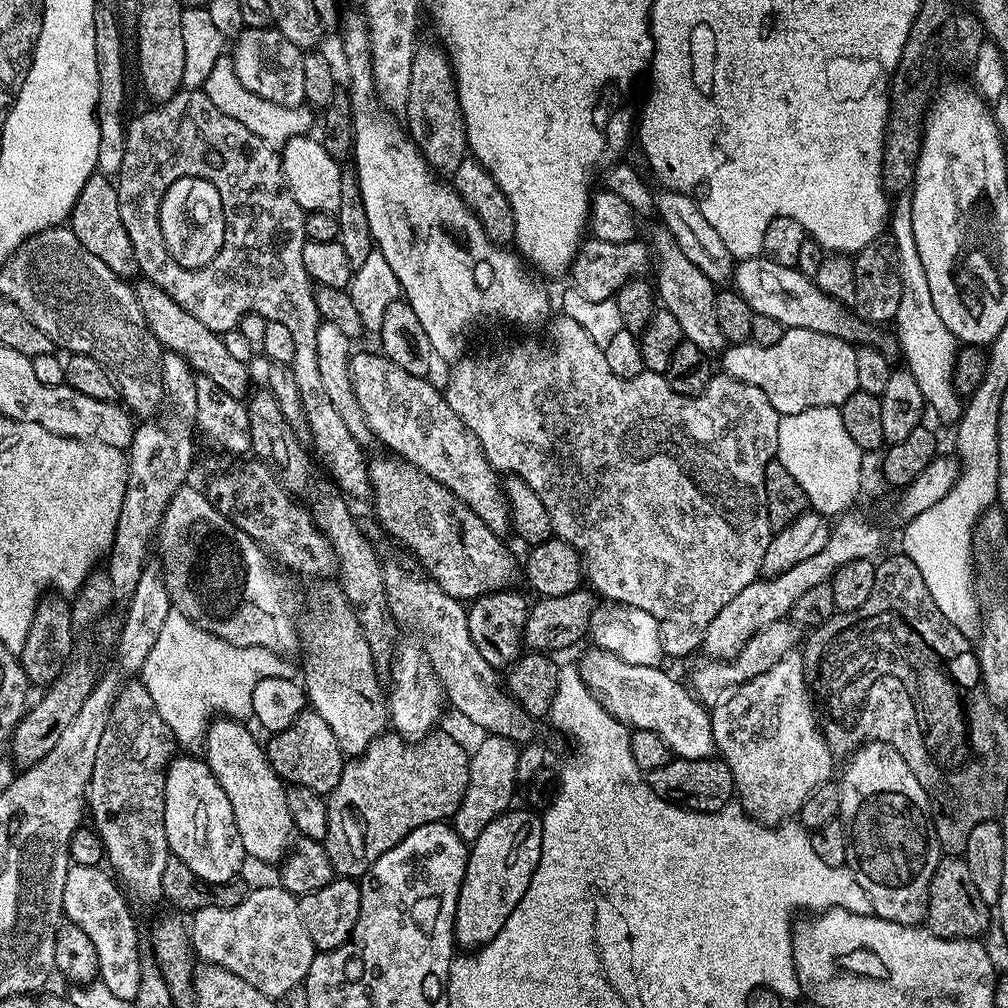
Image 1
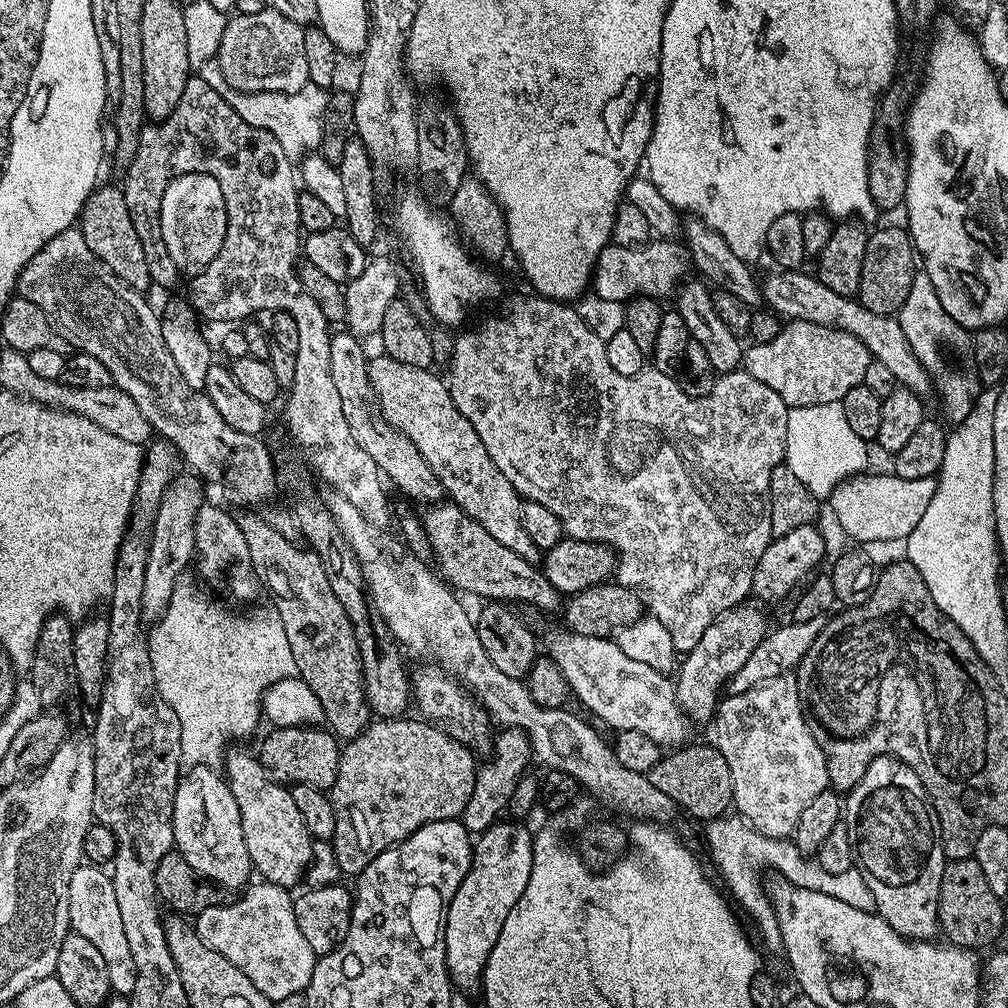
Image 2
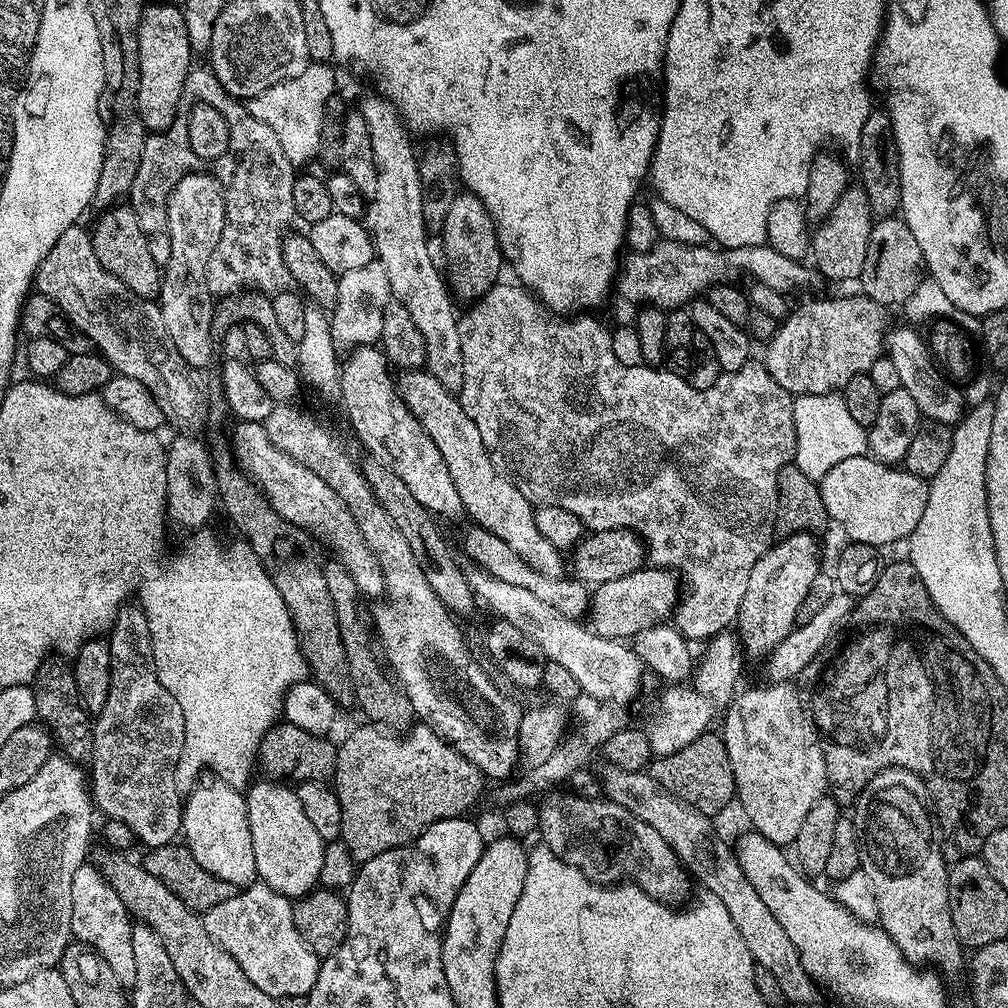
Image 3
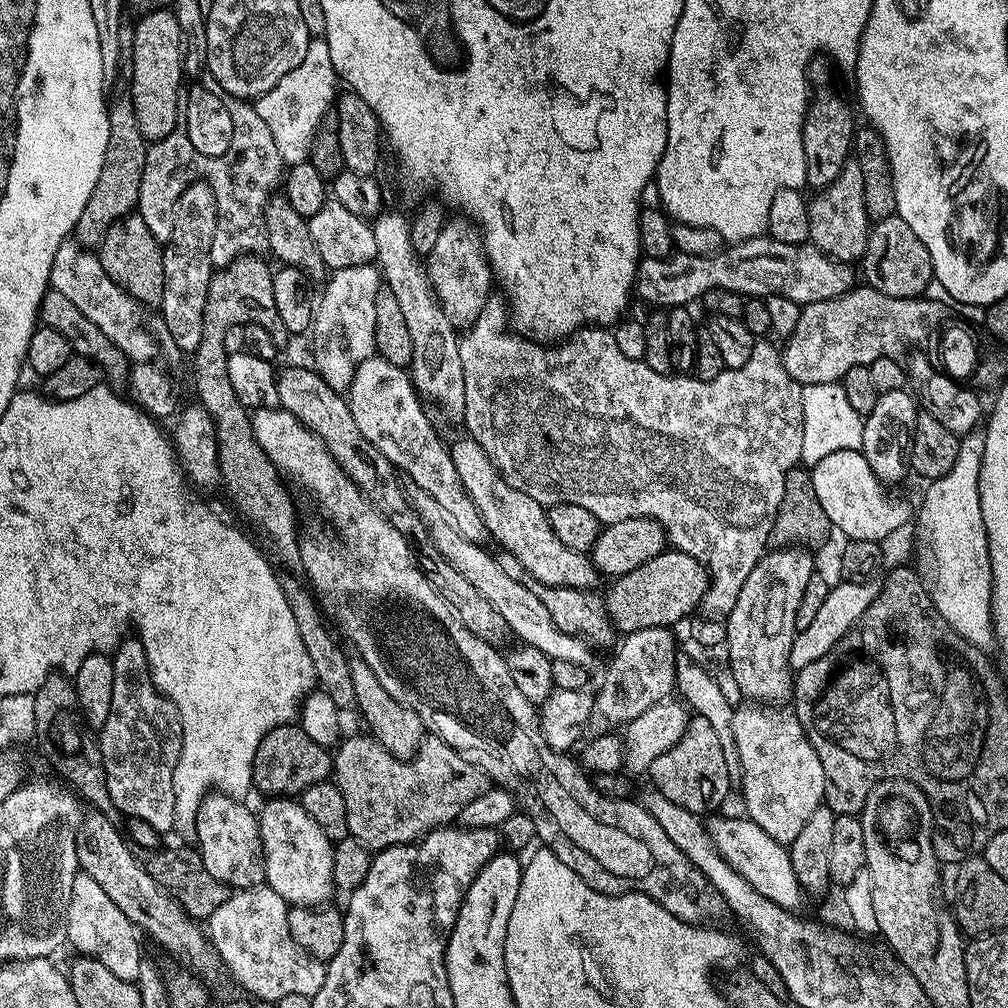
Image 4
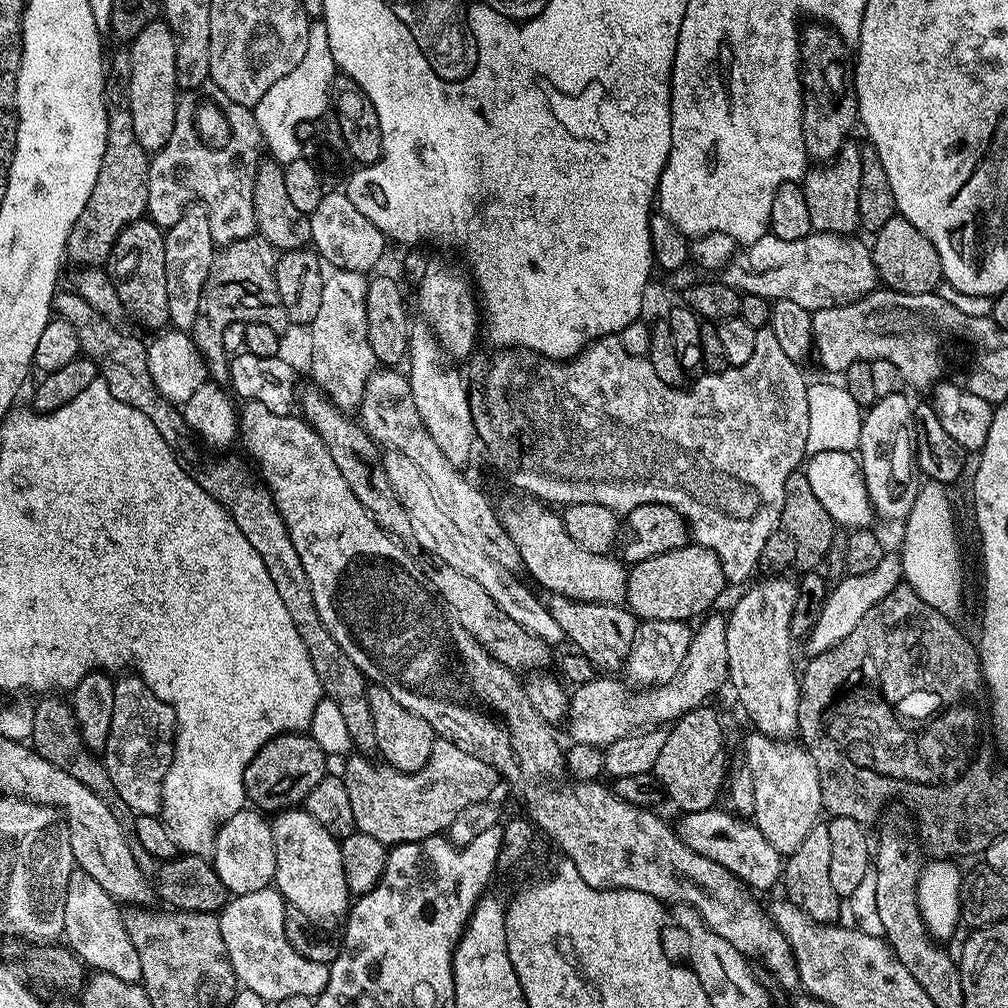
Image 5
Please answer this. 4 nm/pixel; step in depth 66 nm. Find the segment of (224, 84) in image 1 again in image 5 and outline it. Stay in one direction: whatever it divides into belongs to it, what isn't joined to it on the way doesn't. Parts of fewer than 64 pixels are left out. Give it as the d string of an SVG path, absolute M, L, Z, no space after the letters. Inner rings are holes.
M316 18L309 23L306 54L302 54L302 62L290 70L254 105L256 125L260 131L263 147L268 147L267 155L277 164L285 166L302 156L302 145L298 135L305 124L319 120L330 108L330 97L333 95L332 79L338 76L334 62L334 54L330 54L330 38L326 34L323 19Z

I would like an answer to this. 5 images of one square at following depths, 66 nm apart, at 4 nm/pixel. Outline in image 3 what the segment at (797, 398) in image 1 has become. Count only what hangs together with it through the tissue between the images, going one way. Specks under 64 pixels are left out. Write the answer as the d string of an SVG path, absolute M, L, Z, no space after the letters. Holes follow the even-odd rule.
M840 296L837 300L810 300L791 309L783 317L771 340L767 341L768 353L762 357L762 363L768 373L793 397L806 394L839 393L850 378L868 373L875 360L881 359L884 352L884 334L890 327L885 305L874 302L869 296Z

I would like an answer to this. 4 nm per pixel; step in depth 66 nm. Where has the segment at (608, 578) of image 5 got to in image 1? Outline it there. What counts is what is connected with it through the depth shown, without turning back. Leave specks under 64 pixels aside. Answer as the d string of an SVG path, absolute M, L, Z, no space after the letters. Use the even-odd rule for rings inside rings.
M353 351L348 362L354 394L358 398L358 406L362 408L364 421L368 423L369 433L373 437L377 436L388 447L385 449L391 450L397 457L414 465L419 472L424 472L450 489L466 507L478 514L478 518L482 518L482 522L486 522L486 526L495 536L507 537L510 532L508 499L504 496L501 477L486 458L478 438L466 427L462 418L458 418L458 414L450 410L448 399L439 387L436 389L431 384L431 379L409 374L402 370L402 366L394 366L388 356L376 352Z

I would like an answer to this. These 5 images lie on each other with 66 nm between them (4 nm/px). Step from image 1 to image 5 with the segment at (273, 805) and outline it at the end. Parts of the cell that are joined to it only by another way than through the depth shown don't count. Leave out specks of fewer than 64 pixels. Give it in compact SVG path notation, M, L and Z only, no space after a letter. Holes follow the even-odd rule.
M299 807L275 813L271 821L276 878L274 887L291 907L302 910L313 921L327 916L343 917L350 907L346 874L342 870L340 841L322 830L310 814Z

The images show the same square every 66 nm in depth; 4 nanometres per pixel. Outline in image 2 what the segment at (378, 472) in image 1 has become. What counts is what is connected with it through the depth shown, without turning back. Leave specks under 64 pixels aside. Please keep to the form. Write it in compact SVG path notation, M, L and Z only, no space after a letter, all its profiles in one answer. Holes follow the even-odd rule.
M440 502L433 508L436 508L433 512L423 513L422 523L432 547L435 563L440 563L439 575L457 593L473 592L476 596L485 596L483 599L488 602L516 602L512 600L518 600L526 604L533 604L534 607L541 608L544 612L550 611L551 608L559 609L561 607L562 594L557 588L550 586L543 571L533 561L522 558L518 554L514 554L514 550L502 546L502 542L498 542L498 538L492 537L490 530L482 530L482 526L478 526L478 522L474 522L474 518L470 518L470 514L463 512L456 504Z

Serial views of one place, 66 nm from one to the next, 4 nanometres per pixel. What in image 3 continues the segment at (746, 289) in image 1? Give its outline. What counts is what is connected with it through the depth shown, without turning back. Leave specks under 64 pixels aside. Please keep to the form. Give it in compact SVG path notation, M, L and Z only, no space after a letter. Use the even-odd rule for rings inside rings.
M889 327L884 334L884 352L886 358L894 362L894 370L898 370L903 395L914 398L924 420L937 420L949 426L959 422L966 411L965 393L938 371L938 364L923 335L920 337L912 328Z

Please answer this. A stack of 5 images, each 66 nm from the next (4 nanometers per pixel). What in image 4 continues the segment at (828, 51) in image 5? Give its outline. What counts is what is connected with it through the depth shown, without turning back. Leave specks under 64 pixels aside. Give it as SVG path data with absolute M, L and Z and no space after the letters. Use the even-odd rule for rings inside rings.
M816 56L807 68L812 99L804 117L803 154L806 156L805 183L814 190L828 188L841 173L842 166L850 158L852 138L856 129L851 110L832 88L832 76L827 63L829 64L829 61L825 57Z

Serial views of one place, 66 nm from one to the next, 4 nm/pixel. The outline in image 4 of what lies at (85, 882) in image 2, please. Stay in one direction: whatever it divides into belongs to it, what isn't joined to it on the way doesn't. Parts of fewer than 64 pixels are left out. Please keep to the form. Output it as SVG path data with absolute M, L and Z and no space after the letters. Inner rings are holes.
M77 872L74 884L71 887L69 912L66 916L66 930L68 931L67 943L76 947L79 955L89 956L102 966L106 966L112 973L118 974L118 978L135 981L138 967L138 955L136 956L136 936L138 929L135 924L114 906L114 902L90 878L90 874Z

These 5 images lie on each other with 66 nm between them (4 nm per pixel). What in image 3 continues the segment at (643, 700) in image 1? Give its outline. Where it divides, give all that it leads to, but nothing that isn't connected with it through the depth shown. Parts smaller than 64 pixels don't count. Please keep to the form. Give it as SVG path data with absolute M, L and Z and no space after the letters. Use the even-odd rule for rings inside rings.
M479 570L467 573L468 585L477 601L485 600L493 617L510 622L538 642L545 661L558 662L578 682L581 693L592 695L601 703L625 706L640 692L640 679L646 675L646 667L627 643L602 638L592 631L587 623L580 620L567 620L558 610L550 610L546 602L541 602L534 594L521 590L519 586L509 586L498 582L498 578L488 576Z

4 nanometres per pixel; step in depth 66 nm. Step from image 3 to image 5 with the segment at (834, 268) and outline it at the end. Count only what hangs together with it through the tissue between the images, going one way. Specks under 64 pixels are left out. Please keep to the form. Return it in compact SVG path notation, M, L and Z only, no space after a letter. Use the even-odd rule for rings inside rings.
M845 142L830 162L809 167L804 173L802 187L810 222L818 232L852 234L860 228L858 214L858 182L862 182L862 154L860 144Z

